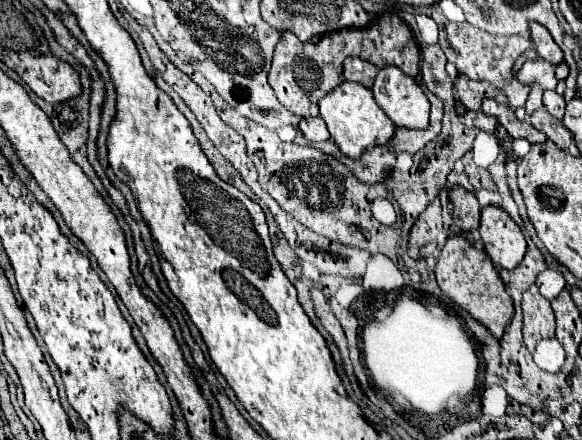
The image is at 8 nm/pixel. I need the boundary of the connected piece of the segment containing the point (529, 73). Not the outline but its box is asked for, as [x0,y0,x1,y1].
[516,60,558,90]

